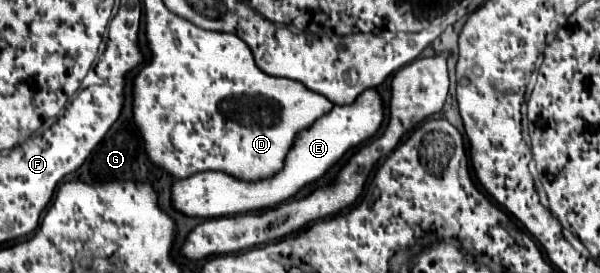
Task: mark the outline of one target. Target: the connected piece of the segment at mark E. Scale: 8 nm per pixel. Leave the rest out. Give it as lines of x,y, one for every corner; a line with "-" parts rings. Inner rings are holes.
365,90
353,104
333,106
333,110
305,132
299,132
291,152
287,152
287,160
283,162
283,172
267,180
257,180
255,184
247,184
247,180
235,180
225,172
199,172
195,176
175,180
173,184
173,206
187,214
199,218
217,218
217,216
233,216
247,212
263,212
281,202
287,202
295,196
303,186
319,180
333,164
341,160
341,156
369,140
383,122
383,102
377,90

